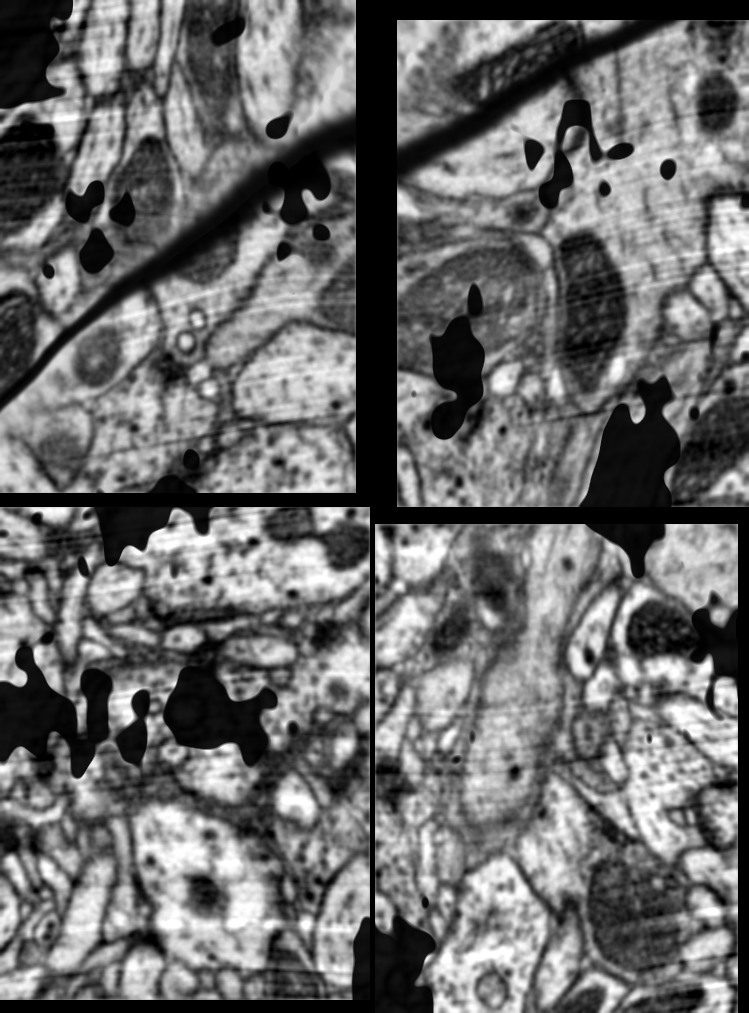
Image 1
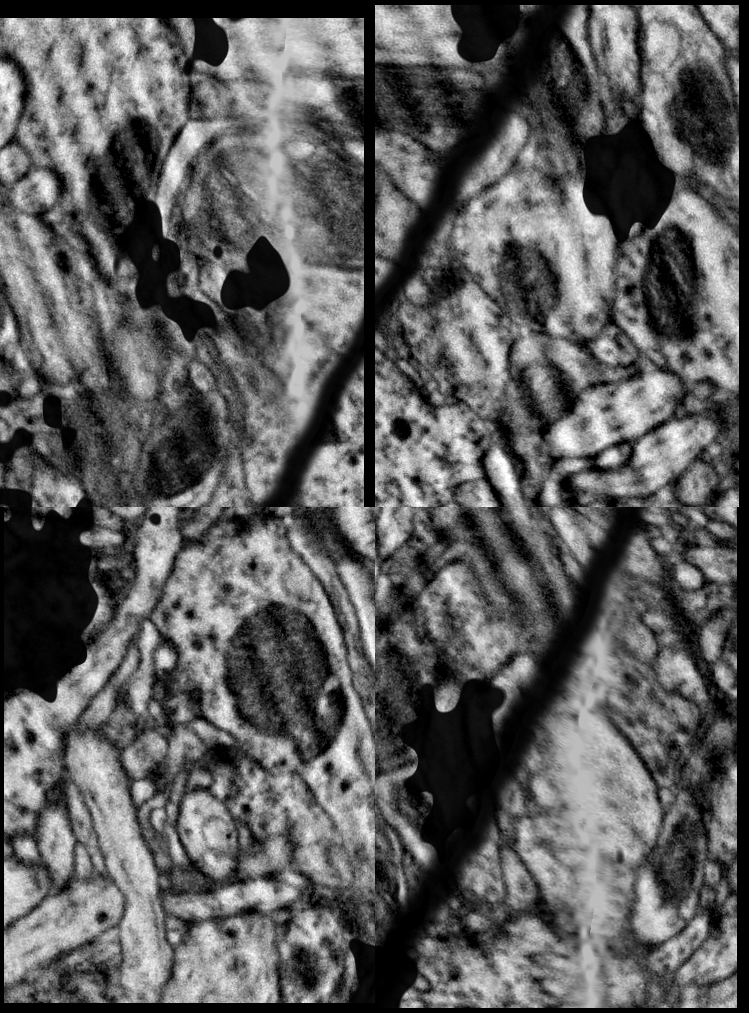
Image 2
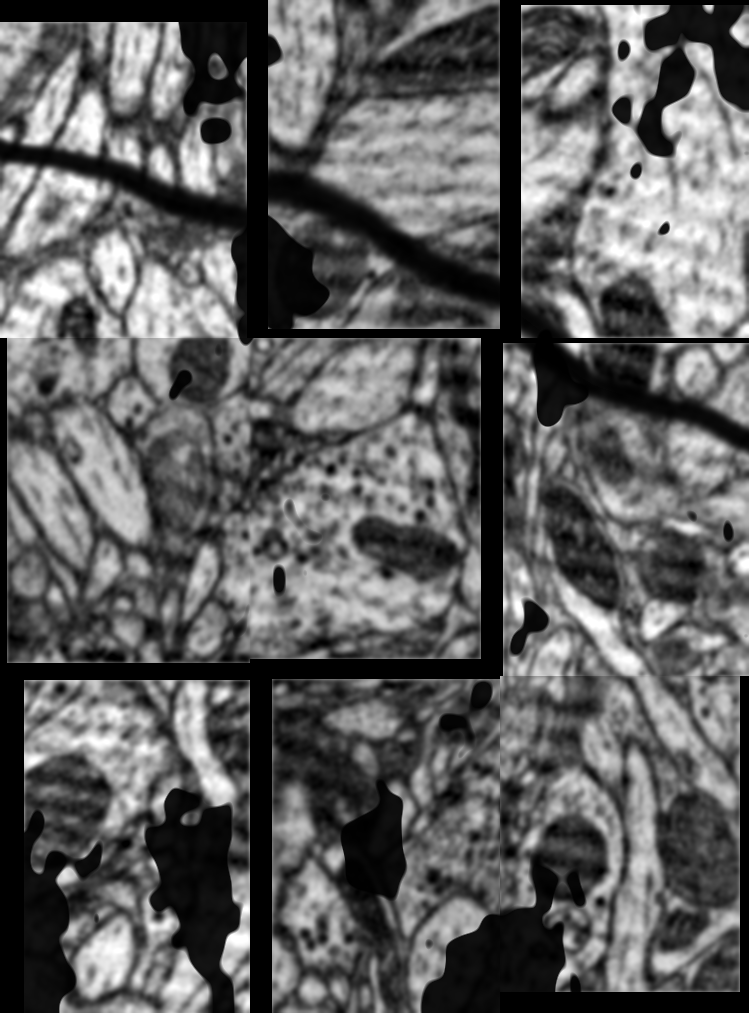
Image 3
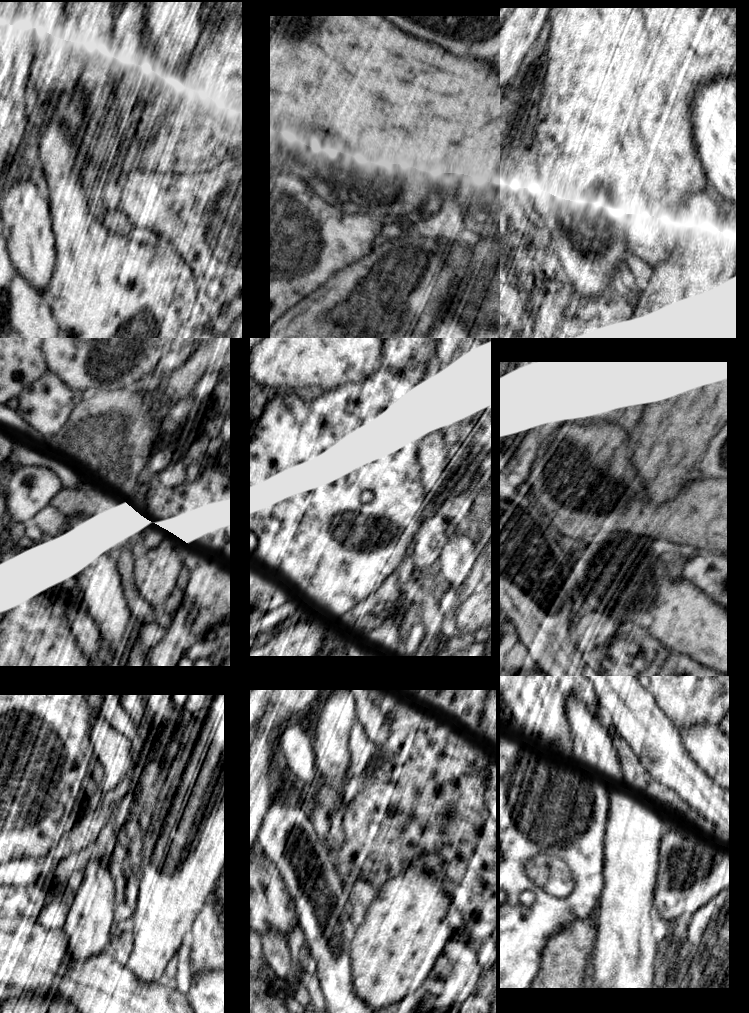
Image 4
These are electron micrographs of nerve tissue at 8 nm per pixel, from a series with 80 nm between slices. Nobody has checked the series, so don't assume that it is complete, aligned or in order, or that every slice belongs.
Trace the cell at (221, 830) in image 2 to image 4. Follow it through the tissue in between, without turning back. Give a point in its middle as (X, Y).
(88, 928)

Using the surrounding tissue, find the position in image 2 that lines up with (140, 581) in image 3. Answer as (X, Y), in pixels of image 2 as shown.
(571, 474)

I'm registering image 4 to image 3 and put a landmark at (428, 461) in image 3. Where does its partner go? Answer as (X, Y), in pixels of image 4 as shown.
(403, 468)

